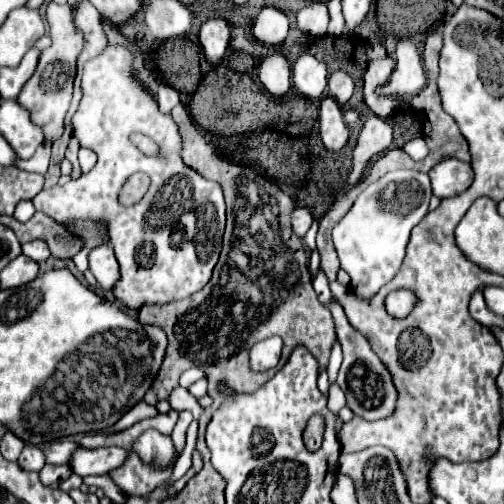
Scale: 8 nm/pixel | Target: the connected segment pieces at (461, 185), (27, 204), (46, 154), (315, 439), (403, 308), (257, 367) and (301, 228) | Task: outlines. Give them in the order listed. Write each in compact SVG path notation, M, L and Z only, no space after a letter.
M444 159L434 165L428 175L432 181L432 191L440 199L460 195L474 181L474 171L470 163L464 163L460 159Z
M20 201L20 205L16 205L16 211L14 211L14 219L20 221L20 223L26 223L32 219L32 213L36 213L32 201Z
M44 143L44 145L40 145L40 149L34 153L32 159L20 161L20 165L16 165L16 167L24 169L24 171L46 171L48 163L50 163L50 143Z
M314 414L310 417L306 429L304 429L304 445L308 451L316 451L322 445L322 433L324 433L325 421L320 414Z
M398 289L386 297L386 311L394 317L406 317L412 311L414 303L416 303L416 295L412 291Z
M270 337L270 339L256 343L250 349L250 369L256 373L274 369L280 361L280 351L282 351L282 339L280 337Z
M296 207L294 213L292 213L292 229L296 235L304 237L306 231L312 227L314 223L314 215L308 207Z

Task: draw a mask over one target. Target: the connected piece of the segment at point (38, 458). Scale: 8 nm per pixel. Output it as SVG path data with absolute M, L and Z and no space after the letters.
M28 445L22 455L20 455L20 461L18 461L24 469L30 469L30 471L40 471L44 465L46 465L46 457L44 453L34 447L34 445Z

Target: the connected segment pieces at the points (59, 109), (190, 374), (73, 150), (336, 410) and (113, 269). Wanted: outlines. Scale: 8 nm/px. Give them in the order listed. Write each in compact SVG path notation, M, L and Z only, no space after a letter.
M53 1L49 2L46 17L50 23L52 45L42 51L40 61L38 61L38 69L32 75L32 79L28 79L24 89L20 91L18 101L20 101L20 105L24 105L30 111L32 121L36 121L36 125L40 125L44 129L46 141L52 143L52 141L60 139L60 135L64 131L64 115L66 115L70 101L72 101L76 59L84 49L84 33L72 21L72 11L70 11L68 4L60 5Z
M192 367L181 375L180 386L187 389L190 385L204 377L205 374L200 367Z
M72 133L72 138L67 146L65 151L65 158L70 159L70 163L72 164L72 177L76 179L76 177L80 177L80 164L78 160L78 152L80 149L79 141L76 138L76 135Z
M330 385L330 395L328 395L328 409L334 413L336 417L336 433L340 433L342 429L342 419L340 419L340 409L346 405L346 397L344 391L338 385Z
M110 243L100 245L100 249L94 249L90 253L90 271L94 273L98 285L102 289L112 289L112 285L120 279L120 265L114 255L114 249Z

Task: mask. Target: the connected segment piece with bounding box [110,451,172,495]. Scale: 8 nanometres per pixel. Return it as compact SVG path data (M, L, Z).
M132 451L132 457L128 457L128 461L120 469L114 469L110 477L128 495L148 495L162 481L166 481L170 477L170 473L172 473L172 469L168 469L168 471L154 471L154 467L144 465L140 461L140 457L136 457L136 453Z

